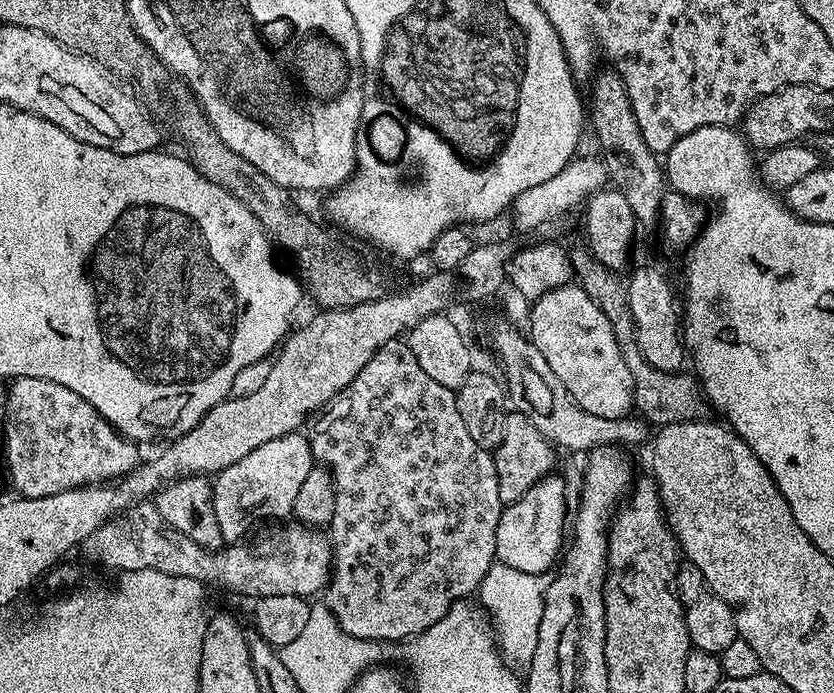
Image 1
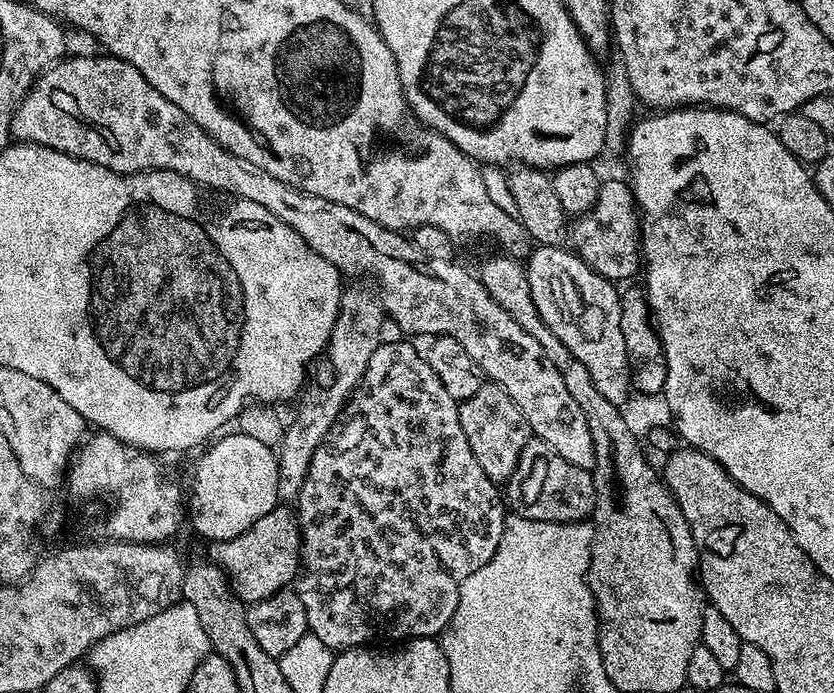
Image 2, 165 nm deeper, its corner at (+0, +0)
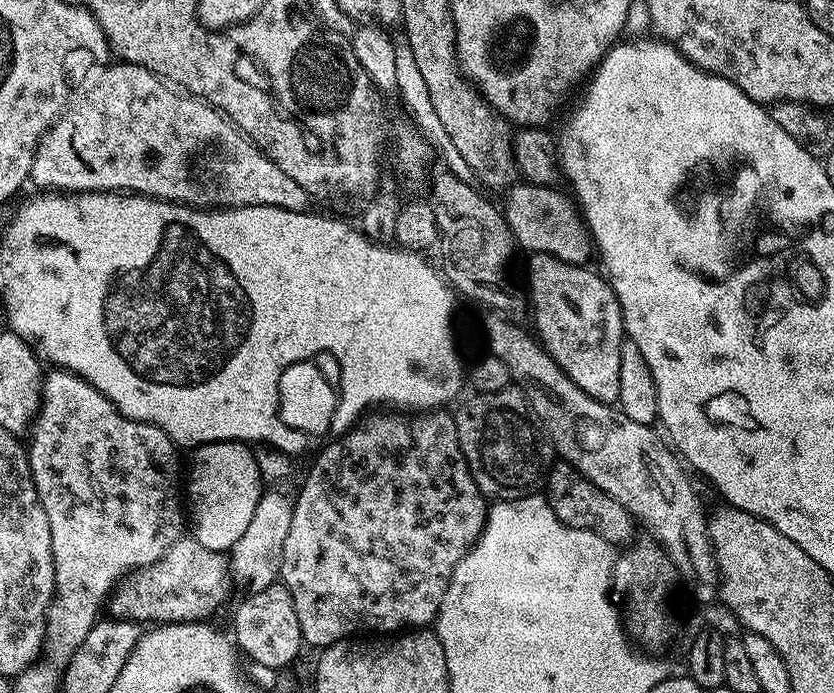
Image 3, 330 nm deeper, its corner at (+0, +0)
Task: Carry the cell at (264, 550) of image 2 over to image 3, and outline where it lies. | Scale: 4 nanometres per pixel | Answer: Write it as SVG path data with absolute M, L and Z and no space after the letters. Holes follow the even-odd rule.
M181 538L154 562L121 578L106 605L117 620L134 620L144 626L186 624L199 621L230 585L230 560L223 552L206 550L195 538Z

